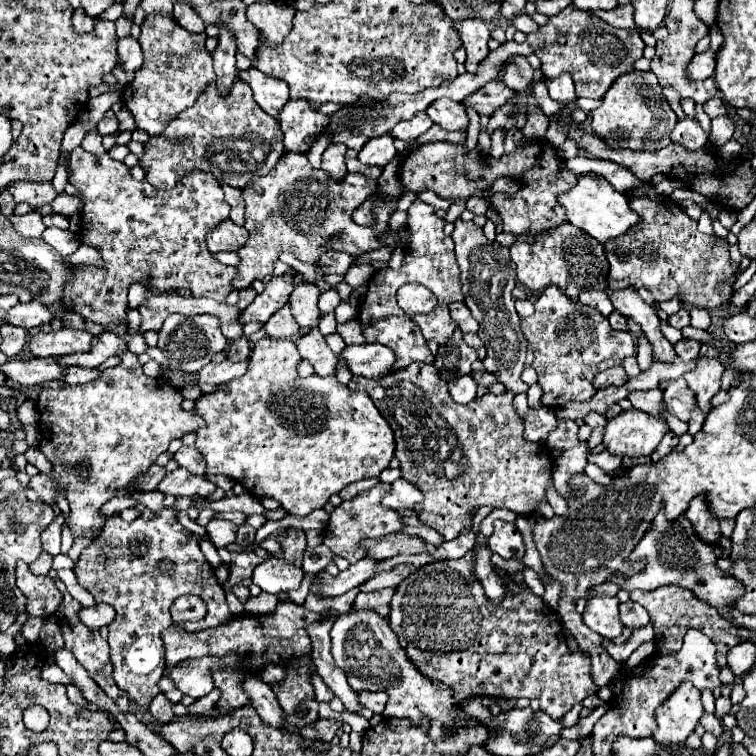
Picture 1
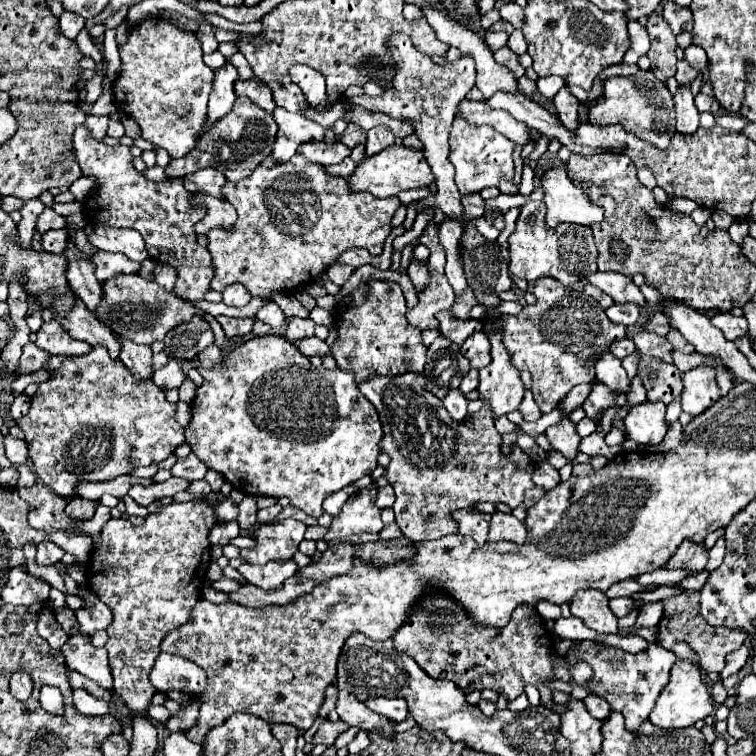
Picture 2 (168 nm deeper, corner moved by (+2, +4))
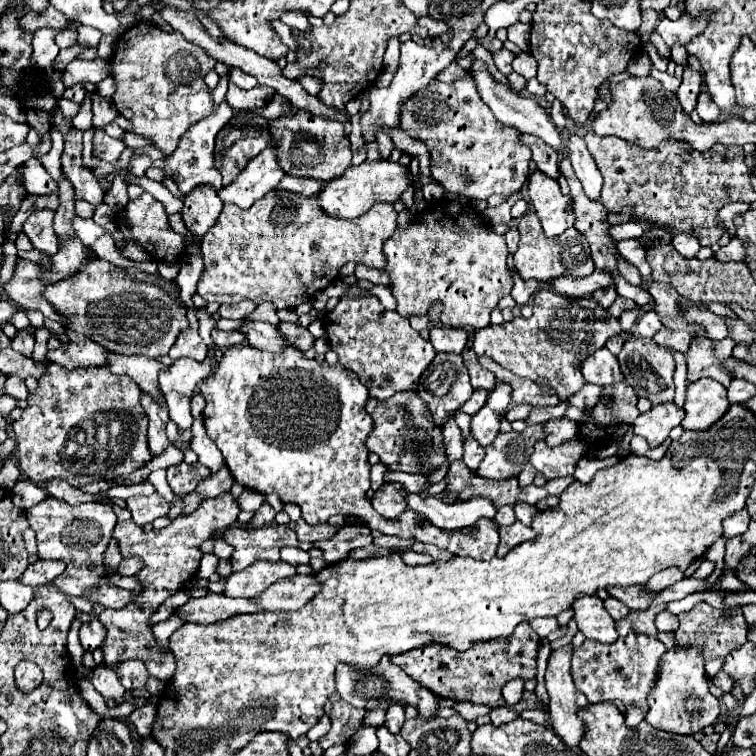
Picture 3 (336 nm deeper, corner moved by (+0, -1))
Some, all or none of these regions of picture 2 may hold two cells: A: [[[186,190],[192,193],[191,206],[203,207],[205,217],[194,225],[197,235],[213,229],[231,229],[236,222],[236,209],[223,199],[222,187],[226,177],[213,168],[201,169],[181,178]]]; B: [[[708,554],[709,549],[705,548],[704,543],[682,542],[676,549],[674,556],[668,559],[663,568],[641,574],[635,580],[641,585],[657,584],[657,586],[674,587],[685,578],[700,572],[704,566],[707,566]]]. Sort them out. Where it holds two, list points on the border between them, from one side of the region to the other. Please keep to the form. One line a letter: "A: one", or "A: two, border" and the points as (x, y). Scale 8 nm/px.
A: two, border (192, 193), (202, 190), (211, 196), (222, 198)
B: two, border (663, 567), (668, 569), (683, 568), (693, 572)

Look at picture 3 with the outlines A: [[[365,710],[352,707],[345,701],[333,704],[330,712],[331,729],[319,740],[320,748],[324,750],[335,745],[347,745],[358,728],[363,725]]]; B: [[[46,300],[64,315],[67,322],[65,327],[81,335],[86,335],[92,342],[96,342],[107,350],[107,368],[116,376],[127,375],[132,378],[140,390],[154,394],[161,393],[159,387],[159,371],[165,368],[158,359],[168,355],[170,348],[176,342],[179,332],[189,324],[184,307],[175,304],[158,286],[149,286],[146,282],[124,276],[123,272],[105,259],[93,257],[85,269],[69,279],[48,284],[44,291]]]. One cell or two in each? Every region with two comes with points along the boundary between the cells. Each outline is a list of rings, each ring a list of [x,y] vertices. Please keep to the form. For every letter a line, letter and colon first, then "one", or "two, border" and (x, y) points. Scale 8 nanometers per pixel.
A: one
B: two, border (107, 350), (114, 350), (124, 354), (144, 354), (157, 360)

